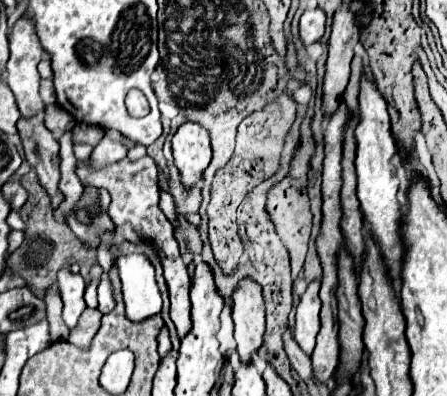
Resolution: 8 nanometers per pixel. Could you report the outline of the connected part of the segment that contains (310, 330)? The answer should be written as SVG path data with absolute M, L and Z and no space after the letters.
M321 280L309 282L309 286L303 292L303 296L299 300L299 306L297 306L295 342L307 354L313 352L313 348L315 348L315 336L317 336L317 330L319 330L319 310L321 310L319 286L321 286Z

